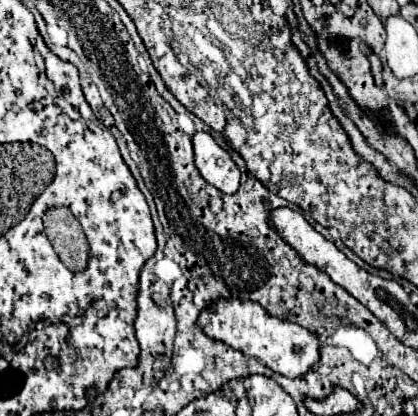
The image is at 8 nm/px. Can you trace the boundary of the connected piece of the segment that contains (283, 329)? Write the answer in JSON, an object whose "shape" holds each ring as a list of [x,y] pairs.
{"shape":[[[219,299],[213,307],[205,309],[199,317],[199,325],[203,331],[219,339],[233,349],[243,351],[245,355],[251,355],[259,361],[263,361],[269,369],[285,375],[285,377],[301,377],[305,375],[313,363],[319,361],[319,343],[317,337],[299,327],[297,323],[289,323],[277,317],[271,317],[265,313],[265,309],[251,301],[239,301],[239,299]]]}

